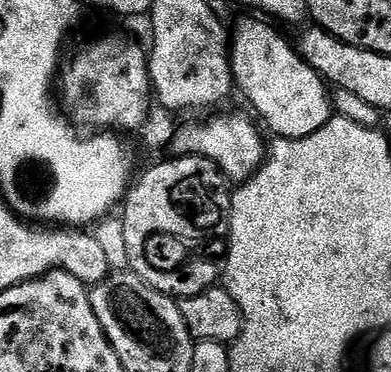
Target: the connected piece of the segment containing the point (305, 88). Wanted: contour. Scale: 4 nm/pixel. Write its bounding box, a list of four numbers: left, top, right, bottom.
[230,20,334,140]

